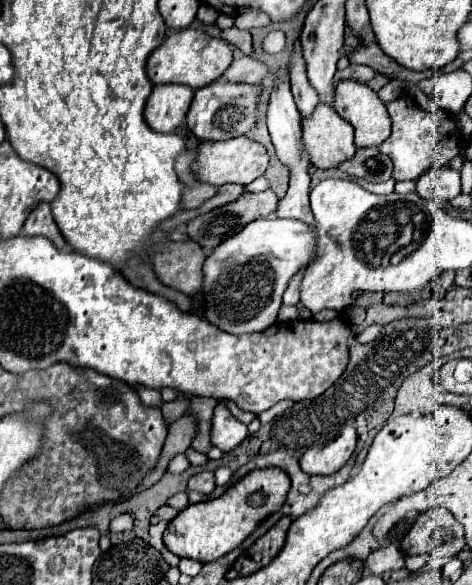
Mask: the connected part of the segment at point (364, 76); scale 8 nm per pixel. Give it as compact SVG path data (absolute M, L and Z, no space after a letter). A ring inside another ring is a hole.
M350 63L350 67L346 67L344 71L336 71L336 83L338 81L344 81L344 79L356 79L360 83L366 83L368 79L374 77L374 69L368 67L368 65L354 65Z

